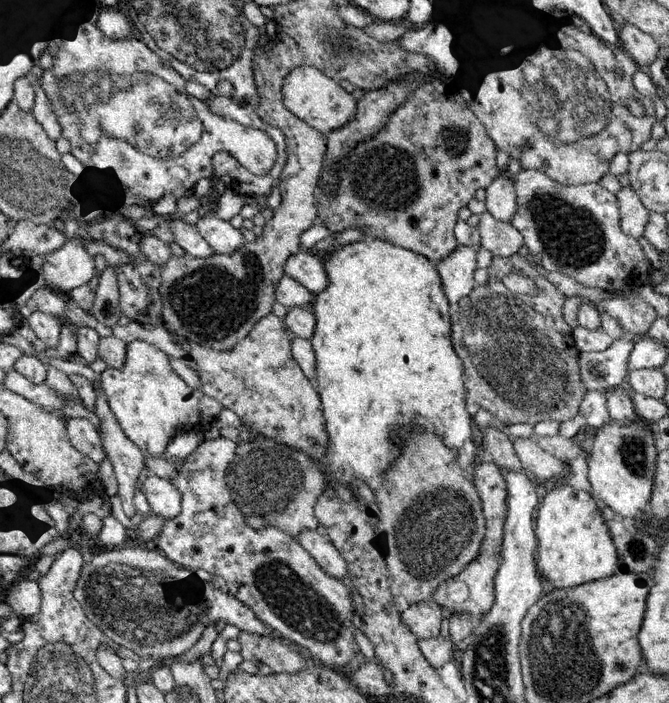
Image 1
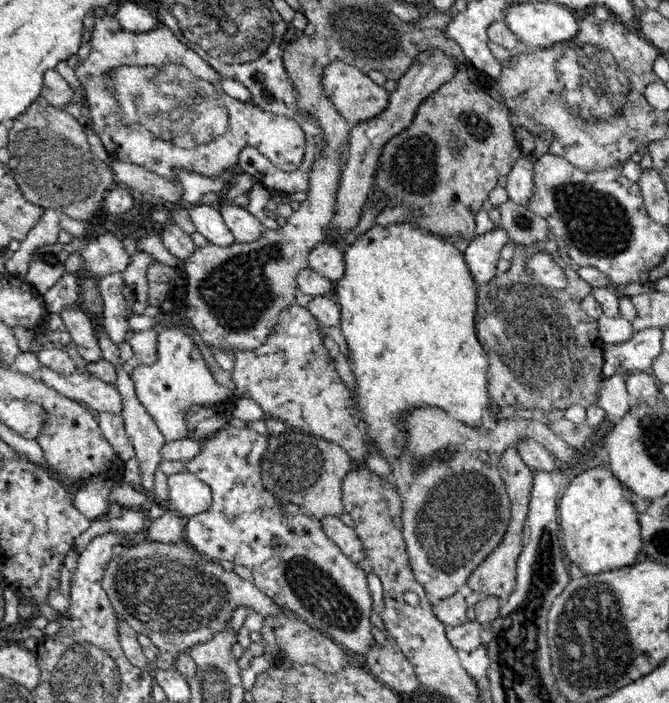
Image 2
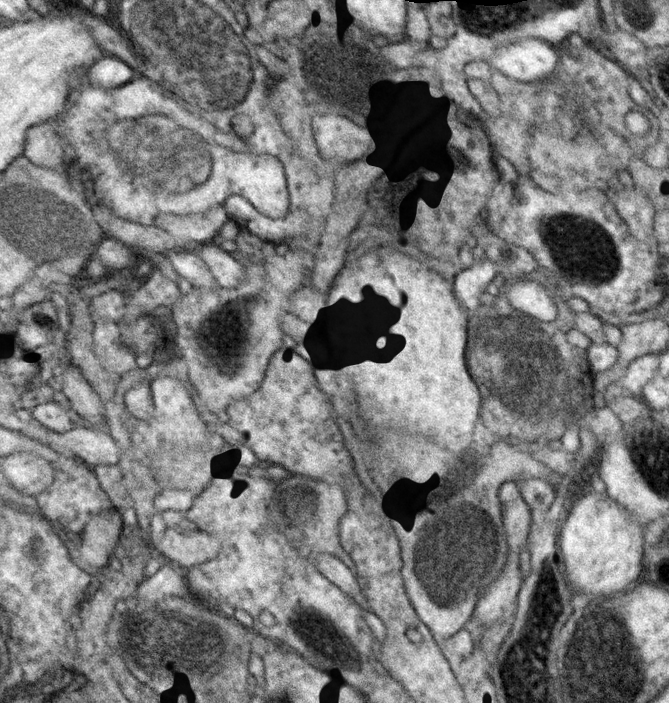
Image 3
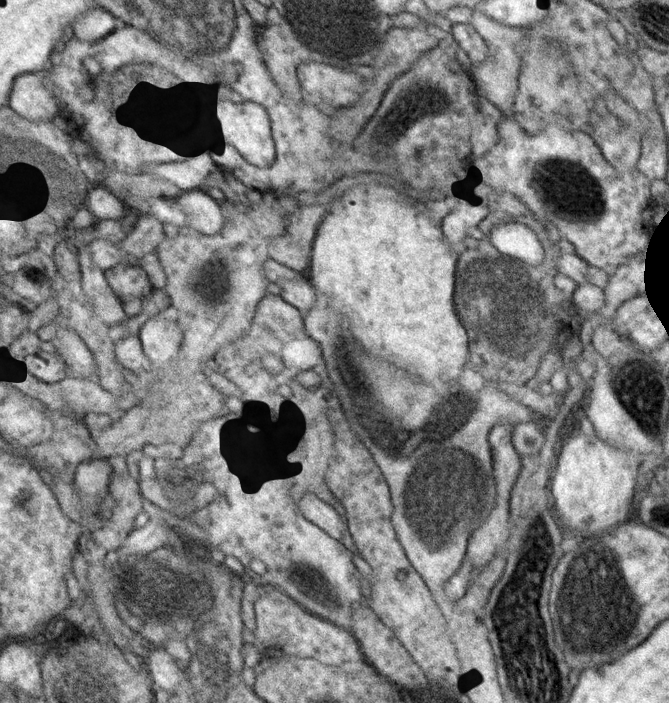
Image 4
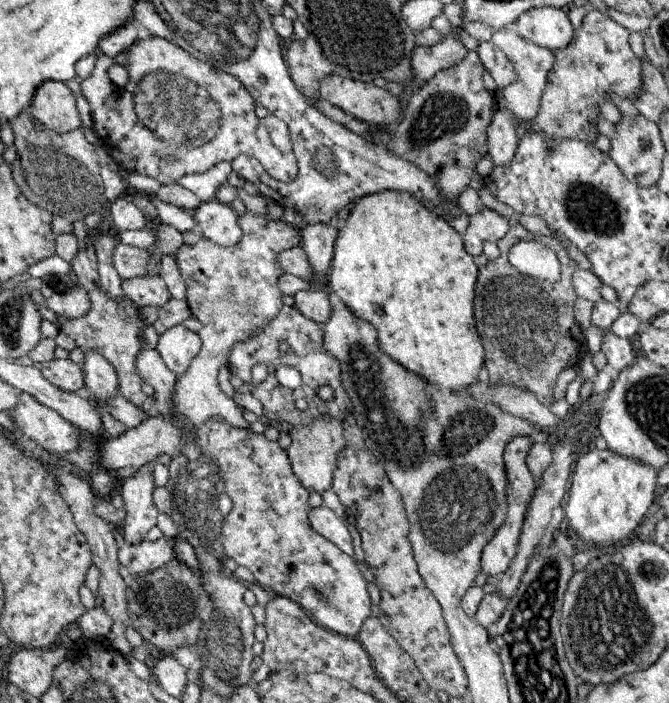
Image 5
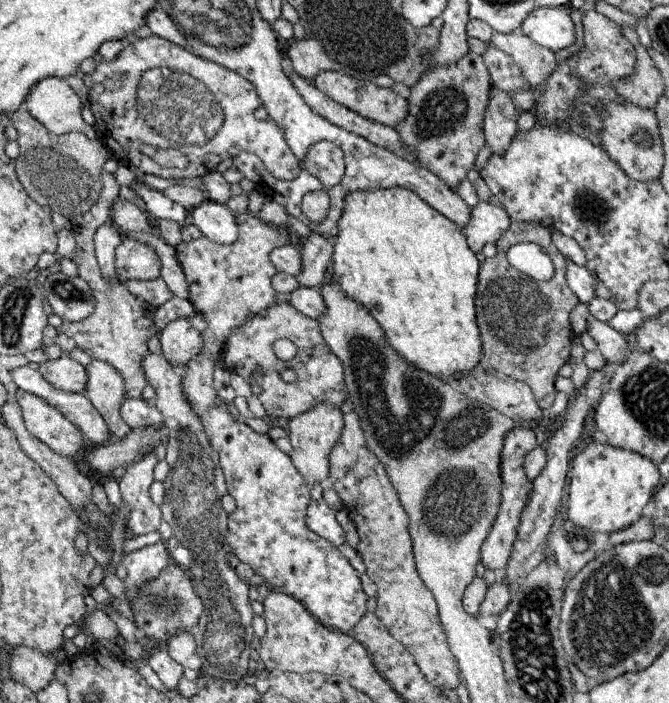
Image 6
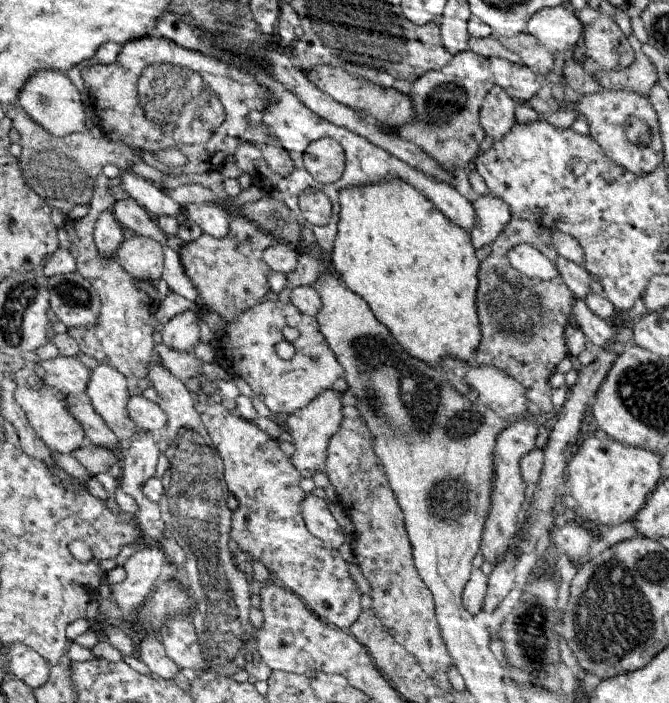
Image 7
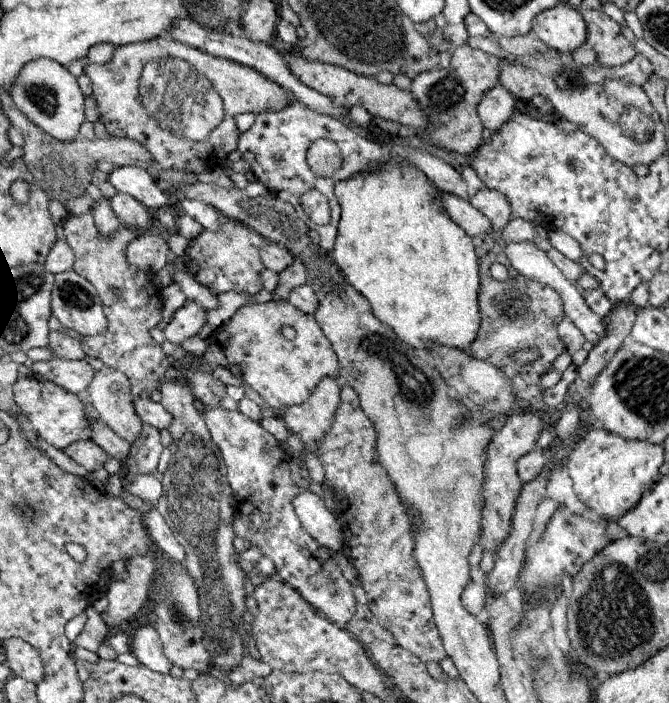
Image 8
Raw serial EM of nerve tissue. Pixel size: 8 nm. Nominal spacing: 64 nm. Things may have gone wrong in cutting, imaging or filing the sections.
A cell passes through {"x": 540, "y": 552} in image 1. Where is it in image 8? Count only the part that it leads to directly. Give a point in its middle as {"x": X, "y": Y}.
{"x": 609, "y": 475}

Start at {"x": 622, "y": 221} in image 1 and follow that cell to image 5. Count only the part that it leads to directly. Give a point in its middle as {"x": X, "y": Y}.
{"x": 636, "y": 147}

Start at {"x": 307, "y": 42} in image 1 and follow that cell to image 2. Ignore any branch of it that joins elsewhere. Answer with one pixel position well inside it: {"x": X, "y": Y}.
{"x": 234, "y": 294}

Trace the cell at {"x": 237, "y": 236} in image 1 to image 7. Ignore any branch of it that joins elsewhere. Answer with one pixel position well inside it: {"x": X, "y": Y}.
{"x": 214, "y": 222}

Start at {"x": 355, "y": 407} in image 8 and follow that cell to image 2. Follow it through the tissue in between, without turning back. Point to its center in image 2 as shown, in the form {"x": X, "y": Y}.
{"x": 373, "y": 504}

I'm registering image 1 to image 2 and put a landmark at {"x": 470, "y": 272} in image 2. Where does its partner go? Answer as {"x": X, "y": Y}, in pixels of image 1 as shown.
{"x": 445, "y": 281}

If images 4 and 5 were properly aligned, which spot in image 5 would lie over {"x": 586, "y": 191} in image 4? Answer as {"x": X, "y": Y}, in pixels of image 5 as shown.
{"x": 607, "y": 212}

